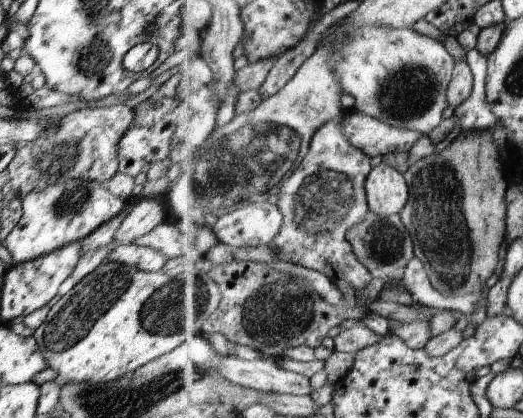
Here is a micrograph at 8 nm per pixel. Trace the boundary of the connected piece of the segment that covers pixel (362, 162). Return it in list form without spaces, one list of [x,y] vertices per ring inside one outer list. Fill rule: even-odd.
[[[329,120],[314,133],[302,167],[280,189],[282,195],[278,206],[284,215],[284,222],[270,245],[283,260],[292,260],[301,266],[317,270],[333,282],[344,279],[355,290],[373,281],[374,271],[363,265],[354,253],[354,246],[347,239],[348,231],[363,222],[370,211],[366,194],[366,181],[372,170],[370,158],[347,139],[342,132],[340,120]]]

